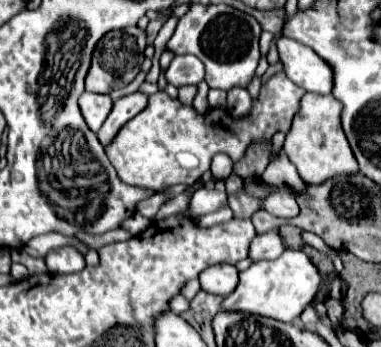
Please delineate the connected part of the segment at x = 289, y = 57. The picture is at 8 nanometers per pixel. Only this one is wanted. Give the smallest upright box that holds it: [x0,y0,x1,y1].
[277,36,333,94]

